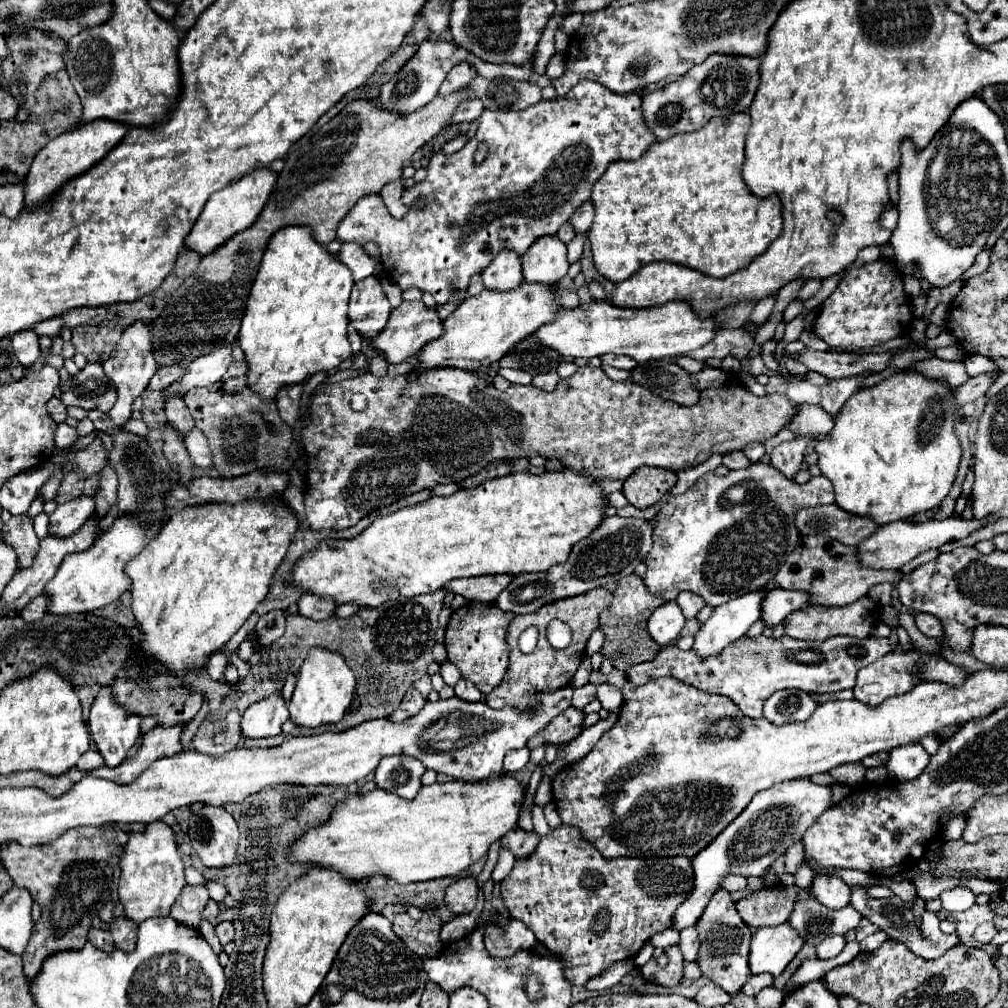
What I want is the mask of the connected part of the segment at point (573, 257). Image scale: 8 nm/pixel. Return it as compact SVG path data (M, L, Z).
M577 233L577 235L573 237L573 241L567 245L567 247L569 247L569 261L571 261L571 263L573 263L573 261L579 261L579 257L581 257L581 253L583 253L585 237L587 237L587 233Z

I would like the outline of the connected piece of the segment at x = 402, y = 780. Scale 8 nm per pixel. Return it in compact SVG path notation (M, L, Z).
M393 755L379 763L375 771L375 785L403 799L413 799L421 787L423 773L425 767L423 763L419 763L419 759L411 759L407 755Z

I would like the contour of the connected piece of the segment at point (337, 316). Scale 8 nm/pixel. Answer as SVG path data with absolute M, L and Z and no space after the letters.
M283 227L283 231L277 231L277 235L269 239L239 331L239 345L245 351L249 365L247 381L253 391L263 395L263 399L275 399L281 385L301 383L305 377L315 375L317 371L335 369L341 361L351 357L347 339L347 303L351 287L351 271L347 271L347 267L343 267L343 263L339 263L325 247L319 247L307 227Z

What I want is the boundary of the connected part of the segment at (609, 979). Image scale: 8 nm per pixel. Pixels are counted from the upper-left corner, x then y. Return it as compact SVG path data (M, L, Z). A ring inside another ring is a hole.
M627 961L627 963L613 963L607 971L603 971L603 975L595 977L595 979L589 979L585 983L585 989L591 989L591 991L607 991L611 989L613 985L617 985L627 973L631 973L631 969L635 967L633 961Z

